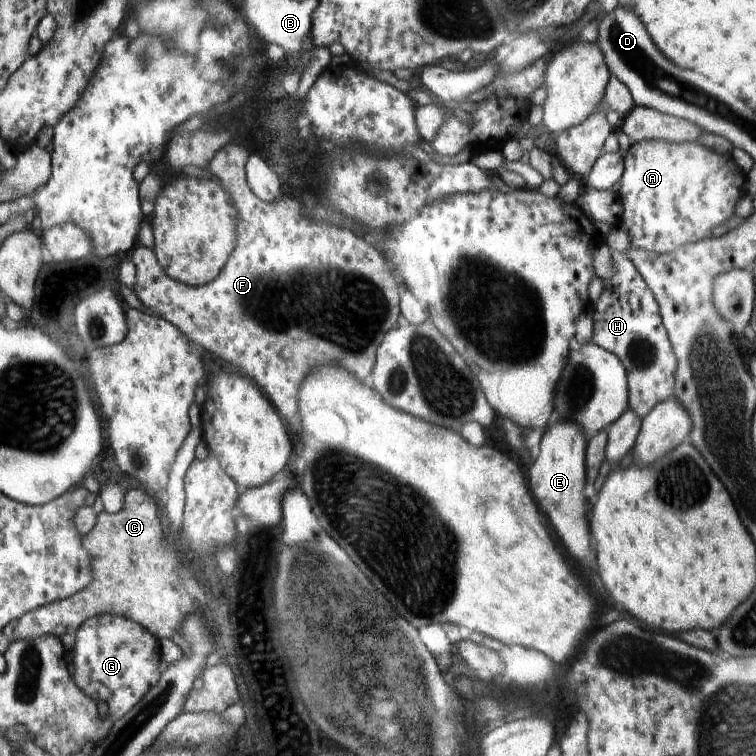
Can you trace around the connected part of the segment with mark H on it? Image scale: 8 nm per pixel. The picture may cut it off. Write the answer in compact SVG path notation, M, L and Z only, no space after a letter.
M610 251L610 254L614 260L614 273L611 278L601 280L602 294L593 304L591 317L594 330L590 340L608 352L616 353L623 361L630 393L628 408L644 418L656 404L674 395L676 356L662 324L654 294L642 280L640 271L636 270L628 254L618 251Z

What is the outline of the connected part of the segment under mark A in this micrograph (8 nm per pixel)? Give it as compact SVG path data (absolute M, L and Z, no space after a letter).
M660 139L640 141L630 145L624 158L624 170L622 178L620 178L620 190L618 192L620 204L622 204L622 218L618 224L626 228L632 247L644 248L648 252L660 252L660 254L662 252L672 252L676 248L683 247L684 244L692 244L692 242L710 238L712 232L716 232L716 228L720 228L720 224L728 224L728 220L732 220L732 216L736 216L736 208L740 208L740 200L744 200L744 196L748 196L747 190L748 172L743 171L729 153L716 152L697 142L675 143Z

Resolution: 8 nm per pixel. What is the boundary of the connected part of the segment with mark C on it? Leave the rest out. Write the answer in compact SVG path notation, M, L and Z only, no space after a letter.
M140 485L124 494L124 508L120 512L103 512L97 516L96 526L84 535L84 545L93 557L95 570L91 586L78 595L22 615L17 620L14 639L76 634L88 619L104 614L124 616L137 622L158 640L172 639L180 634L184 619L194 614L194 600L184 581L186 560L182 558L178 562L168 548L170 542L166 542L162 536L156 502L144 492L144 487Z

